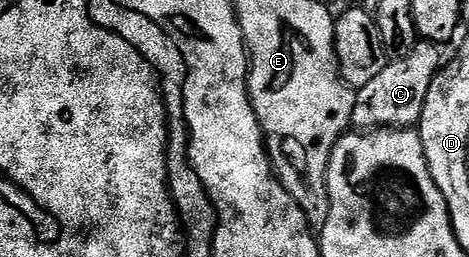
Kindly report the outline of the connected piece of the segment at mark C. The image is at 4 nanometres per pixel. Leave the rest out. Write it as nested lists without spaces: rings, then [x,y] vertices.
[[[421,40],[415,48],[411,48],[411,52],[407,52],[407,56],[392,59],[383,68],[383,72],[371,80],[371,84],[356,91],[357,103],[352,125],[361,132],[378,128],[416,127],[421,121],[423,104],[427,100],[433,78],[443,65],[441,50],[438,43]]]

